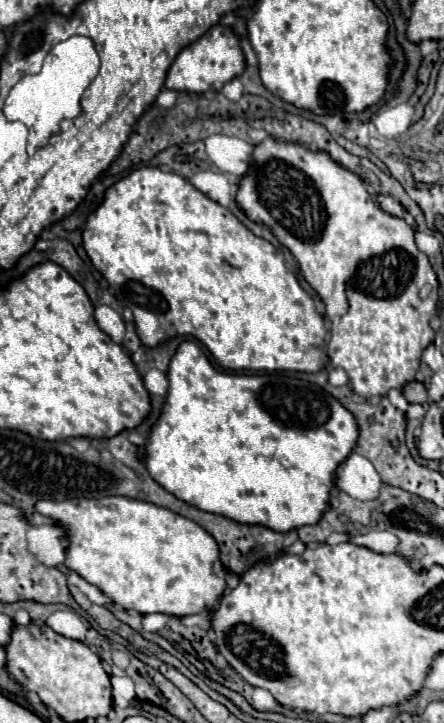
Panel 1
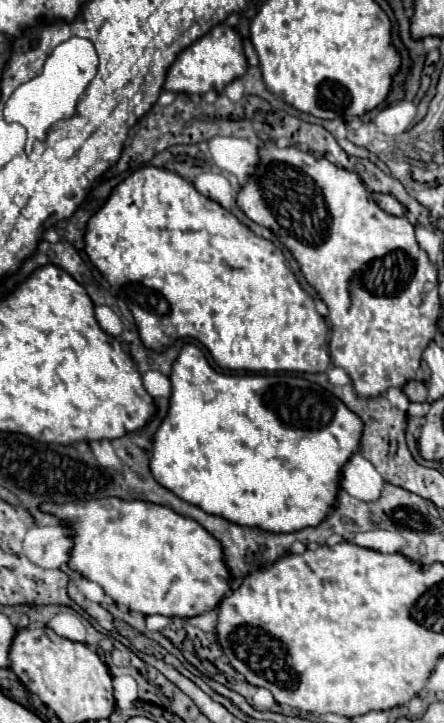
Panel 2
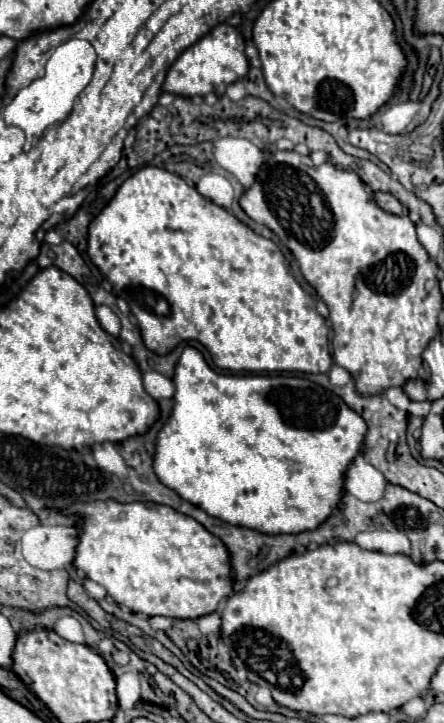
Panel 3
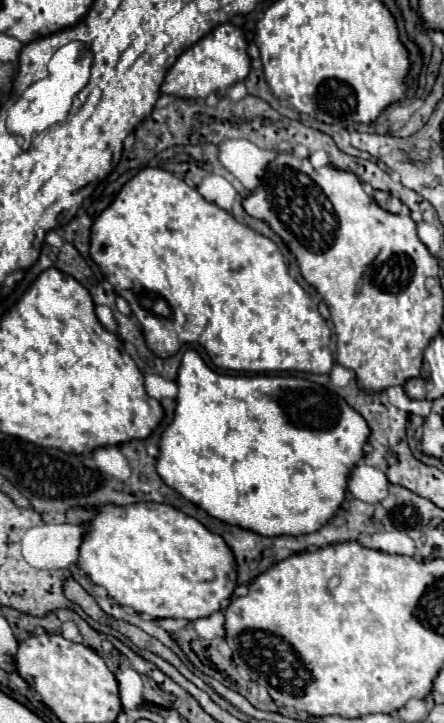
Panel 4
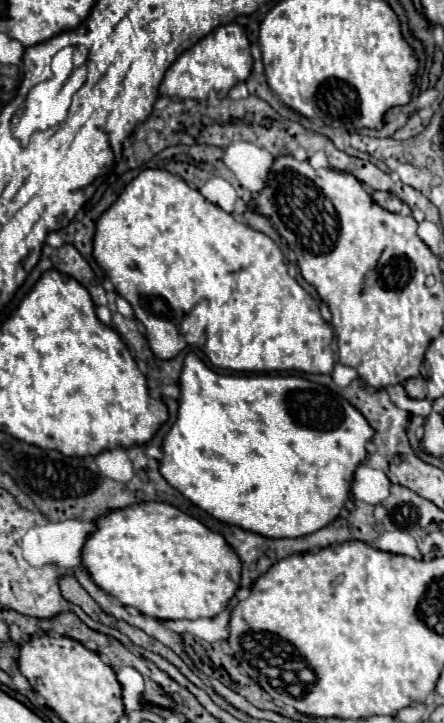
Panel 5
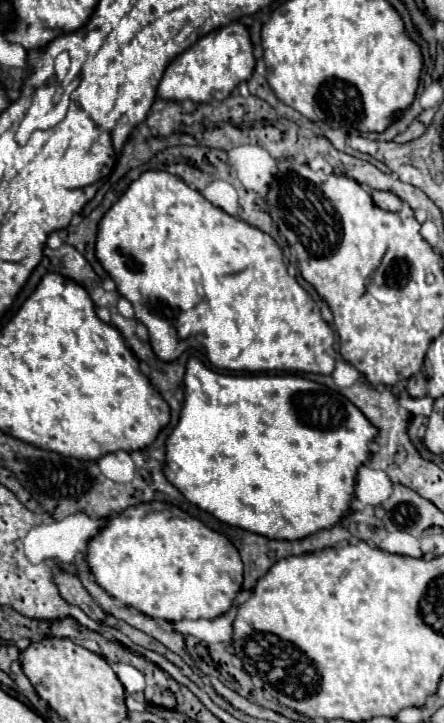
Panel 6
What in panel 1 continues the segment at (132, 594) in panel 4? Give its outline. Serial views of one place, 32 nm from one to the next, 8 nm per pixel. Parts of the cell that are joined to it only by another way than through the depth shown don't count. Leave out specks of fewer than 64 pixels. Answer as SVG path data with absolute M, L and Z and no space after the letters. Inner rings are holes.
M106 496L92 500L42 500L36 510L44 516L56 518L62 528L66 528L66 538L70 542L66 550L66 566L78 572L90 584L96 584L108 598L116 604L136 610L140 614L166 614L166 616L190 616L210 610L226 588L226 570L220 562L218 542L194 520L184 518L168 508L128 500L122 496Z

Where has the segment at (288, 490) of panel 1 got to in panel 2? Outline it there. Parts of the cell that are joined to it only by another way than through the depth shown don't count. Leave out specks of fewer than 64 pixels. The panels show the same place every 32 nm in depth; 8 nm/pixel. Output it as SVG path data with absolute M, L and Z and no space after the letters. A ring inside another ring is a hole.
M184 344L184 348L180 350L180 356L176 358L176 362L172 366L170 382L172 382L170 410L154 436L152 454L150 454L152 474L156 476L156 480L160 480L160 484L164 484L164 488L176 492L176 496L180 496L182 500L188 500L190 504L196 504L198 508L202 508L208 514L220 516L220 518L240 524L240 526L260 528L266 532L298 532L298 530L304 530L310 526L318 526L328 516L328 512L332 510L332 506L336 504L336 498L338 498L342 468L346 466L346 462L350 460L354 450L360 446L360 436L362 436L362 428L364 428L362 420L340 398L336 398L332 392L324 390L322 386L308 382L304 378L298 378L298 376L220 374L204 360L200 348L196 348L192 344Z

